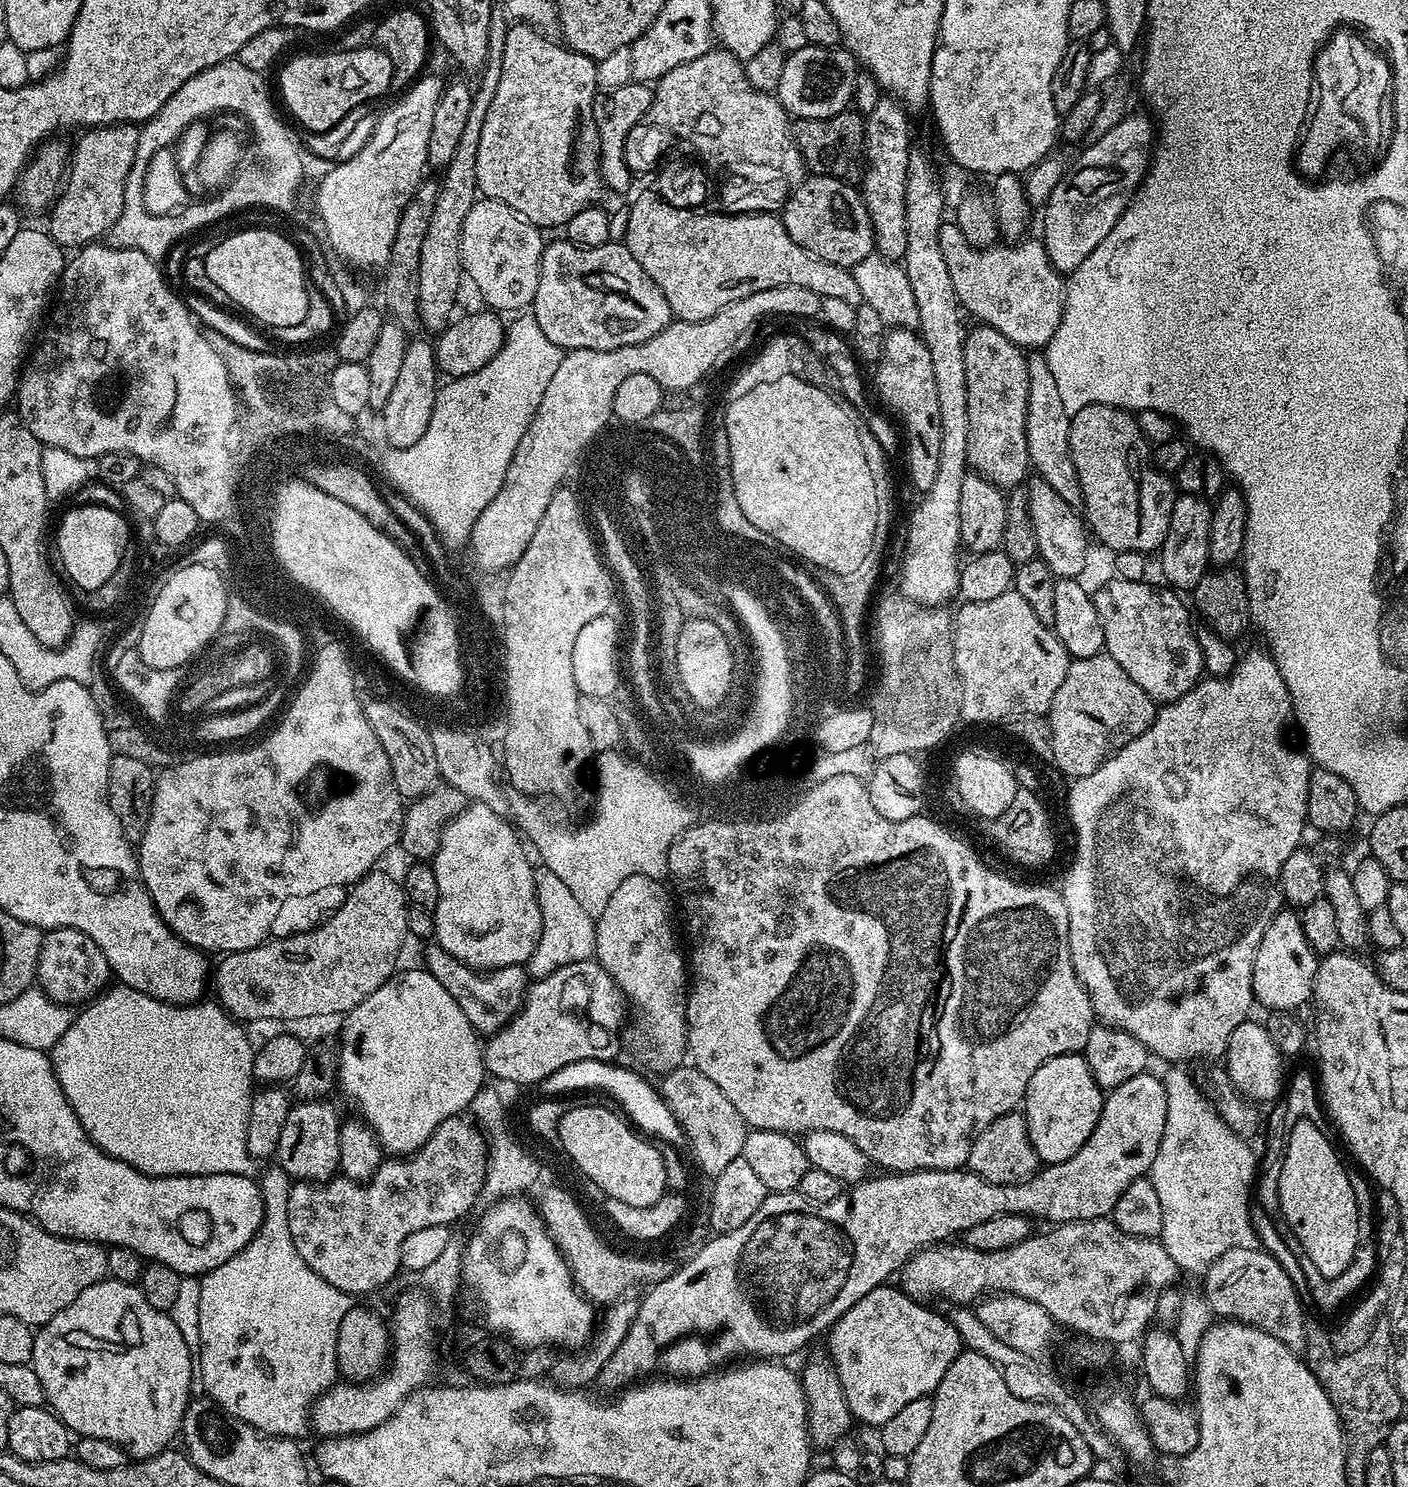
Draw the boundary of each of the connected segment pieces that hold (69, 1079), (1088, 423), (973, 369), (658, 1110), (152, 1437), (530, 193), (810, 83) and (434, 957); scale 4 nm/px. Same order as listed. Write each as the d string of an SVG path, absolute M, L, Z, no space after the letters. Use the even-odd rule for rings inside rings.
M109 987L87 1006L75 1013L72 1024L57 1044L51 1048L50 1059L56 1069L56 1077L86 1134L107 1154L134 1166L147 1176L209 1176L210 1174L234 1174L252 1176L254 1161L246 1150L246 1126L248 1111L254 1095L252 1057L254 1044L248 1041L241 1025L233 1020L219 1003L168 1004L158 998L150 998L133 988Z
M1091 404L1071 413L1071 418L1070 458L1074 460L1074 470L1078 472L1078 486L1082 486L1082 516L1091 535L1112 548L1113 553L1155 553L1166 538L1178 492L1165 473L1152 467L1149 460L1150 445L1136 424L1135 415L1126 408Z
M977 323L975 327L969 327L964 337L966 414L970 414L970 428L966 442L968 467L975 475L985 476L997 488L1012 490L1020 486L1020 483L1023 485L1024 475L1030 472L1026 446L1028 359L1014 342L1010 342L1010 338L1006 338L1006 334L998 334L998 330L994 330L989 324Z
M583 1060L582 1062L574 1062L570 1066L562 1066L562 1070L558 1070L554 1074L550 1074L546 1079L540 1081L539 1091L544 1092L543 1095L548 1098L556 1098L561 1094L568 1094L564 1092L576 1092L579 1088L597 1088L600 1092L606 1092L612 1097L616 1098L623 1109L621 1111L625 1117L645 1135L655 1138L661 1143L666 1143L675 1148L683 1147L687 1140L684 1136L684 1131L677 1124L677 1120L670 1114L669 1108L666 1106L663 1099L661 1099L659 1091L652 1085L652 1087L638 1074L632 1070L622 1068L619 1064L609 1062L606 1060Z
M111 1278L99 1280L94 1286L86 1286L86 1290L82 1290L82 1294L78 1294L78 1298L74 1298L74 1302L70 1302L70 1306L66 1306L66 1310L54 1314L54 1318L50 1318L50 1322L39 1325L31 1366L44 1391L47 1407L55 1412L56 1417L68 1427L69 1433L75 1434L77 1437L106 1438L106 1442L114 1442L119 1448L124 1449L129 1457L137 1460L145 1460L164 1451L173 1443L172 1439L175 1436L177 1439L184 1422L184 1411L188 1408L189 1399L193 1395L194 1356L188 1352L187 1346L182 1340L181 1331L175 1326L169 1313L154 1310L154 1306L150 1306L150 1302L146 1302L146 1298L137 1285L118 1282Z
M516 22L506 34L505 50L501 58L501 78L494 102L486 113L478 143L477 186L489 200L510 206L518 214L541 230L555 224L567 225L578 210L601 203L606 185L597 169L584 168L572 177L572 147L576 144L576 123L580 115L591 113L598 95L596 88L597 61L572 51L563 43L547 40L541 29Z
M807 44L800 50L785 55L782 79L774 93L784 111L796 120L829 120L840 112L849 111L856 92L858 61L843 46L827 48Z
M435 942L429 943L425 948L428 949L424 952L423 967L430 974L434 974L434 978L438 978L442 986L446 986L450 998L458 1002L462 1014L470 1018L470 1026L474 1026L474 1030L481 1037L487 1038L493 1036L495 1032L501 1032L524 1005L524 995L528 993L530 983L528 969L525 965L515 964L481 970L458 962L458 958L454 958L452 954L446 954L446 950L442 950L442 946Z

